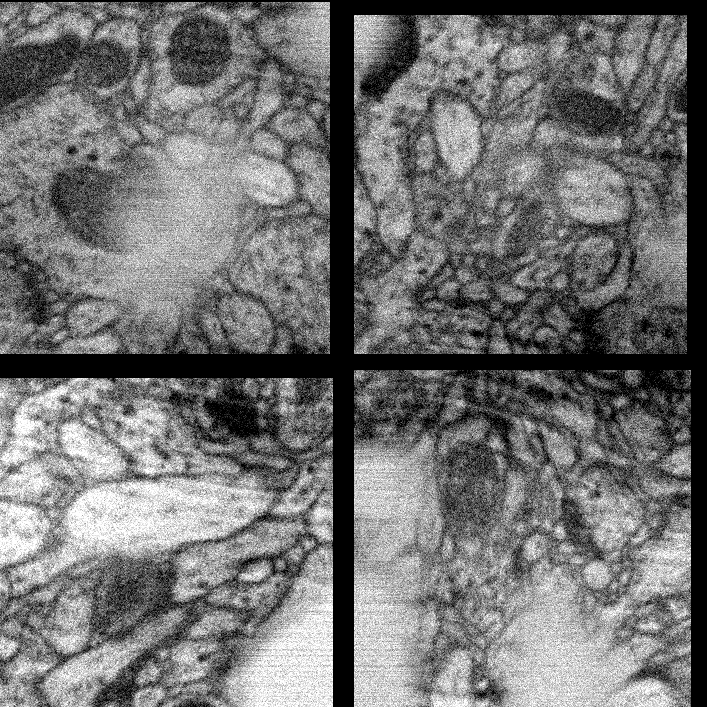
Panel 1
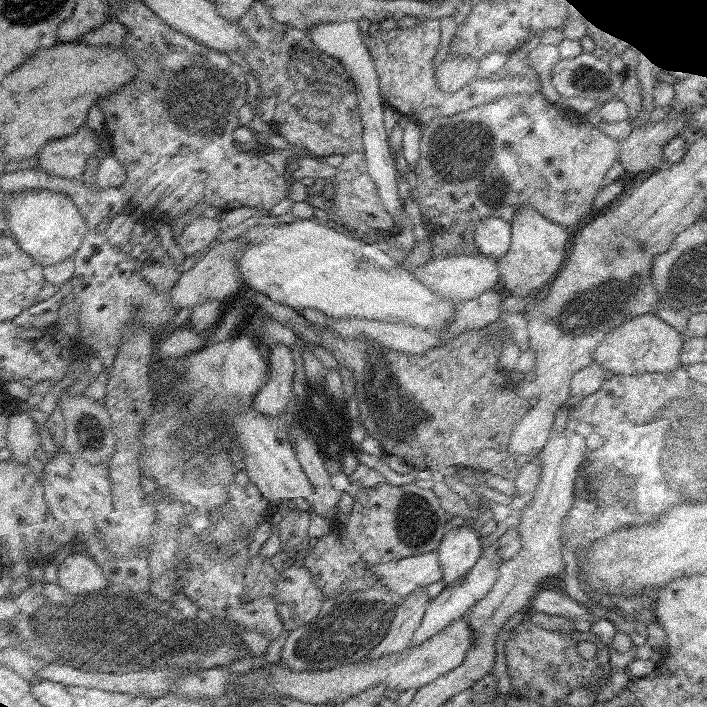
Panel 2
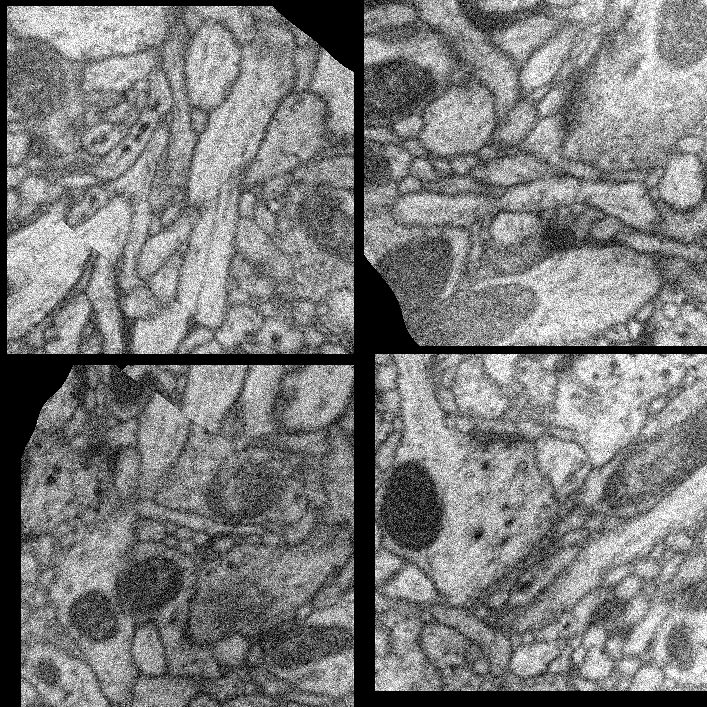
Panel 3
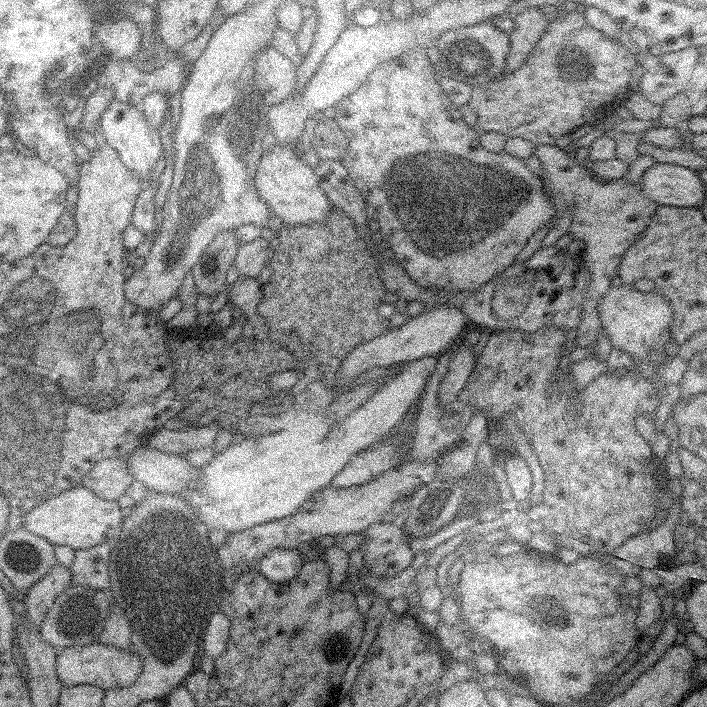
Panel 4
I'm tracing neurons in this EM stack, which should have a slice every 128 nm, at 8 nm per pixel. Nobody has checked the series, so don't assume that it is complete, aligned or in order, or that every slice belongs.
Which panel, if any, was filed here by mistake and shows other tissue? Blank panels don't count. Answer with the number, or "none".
none

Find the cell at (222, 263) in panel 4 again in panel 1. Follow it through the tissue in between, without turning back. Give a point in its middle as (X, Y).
(521, 328)

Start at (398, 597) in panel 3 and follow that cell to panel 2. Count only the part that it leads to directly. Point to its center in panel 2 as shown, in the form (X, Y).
(402, 628)

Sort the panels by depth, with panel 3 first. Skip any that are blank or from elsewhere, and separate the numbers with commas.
3, 2, 4, 1

